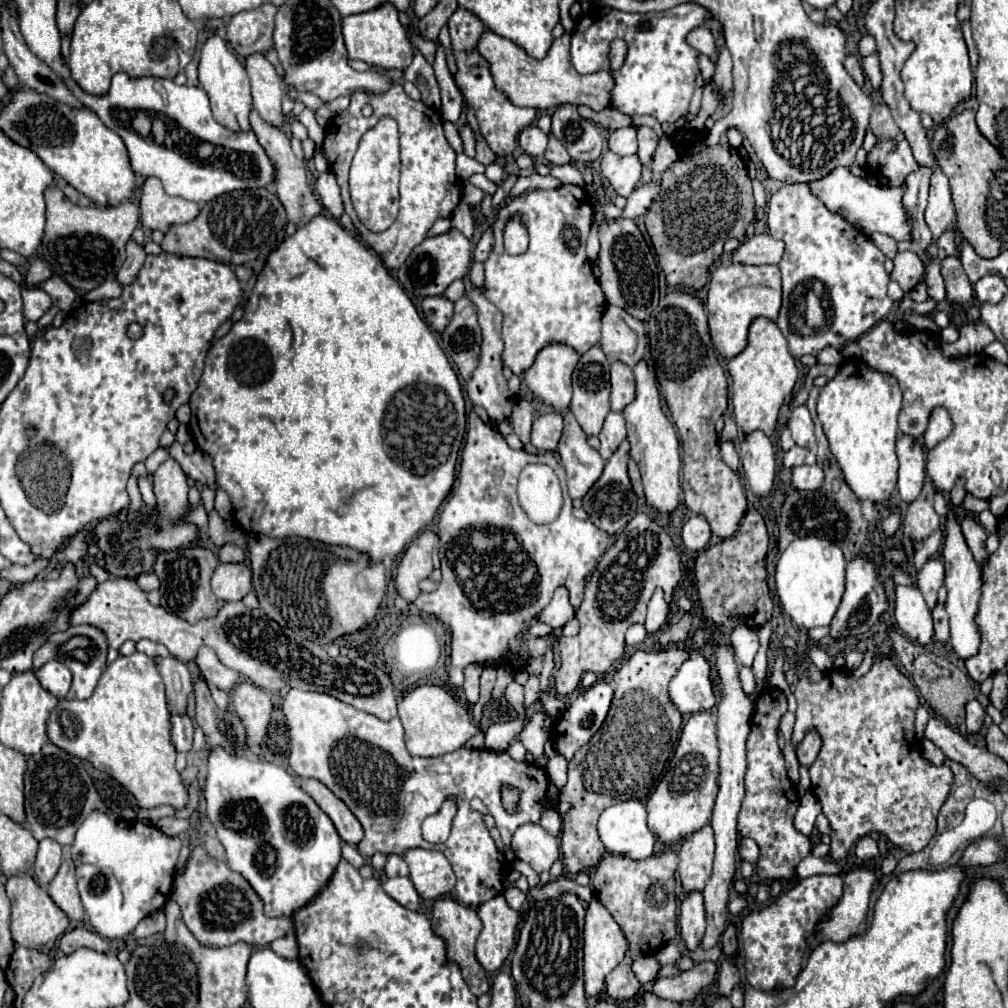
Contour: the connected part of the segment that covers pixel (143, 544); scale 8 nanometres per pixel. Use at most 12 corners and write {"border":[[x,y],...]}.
{"border":[[172,458],[152,474],[158,518],[92,530],[112,578],[152,572],[160,552],[200,540],[186,474]]}

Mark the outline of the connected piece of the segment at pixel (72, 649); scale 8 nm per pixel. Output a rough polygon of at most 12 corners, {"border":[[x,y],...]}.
{"border":[[96,626],[56,632],[36,652],[72,670],[68,698],[84,700],[106,668],[108,642]]}

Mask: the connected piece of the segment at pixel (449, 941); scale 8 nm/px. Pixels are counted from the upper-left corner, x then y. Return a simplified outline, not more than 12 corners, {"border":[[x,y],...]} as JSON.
{"border":[[454,898],[432,908],[432,930],[446,942],[474,996],[490,990],[474,956],[482,930],[476,908]]}

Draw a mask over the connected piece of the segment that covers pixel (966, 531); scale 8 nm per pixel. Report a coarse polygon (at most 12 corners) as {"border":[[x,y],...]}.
{"border":[[964,518],[962,534],[978,562],[988,562],[986,530],[972,518]]}

